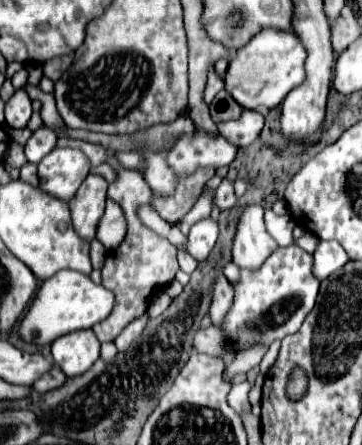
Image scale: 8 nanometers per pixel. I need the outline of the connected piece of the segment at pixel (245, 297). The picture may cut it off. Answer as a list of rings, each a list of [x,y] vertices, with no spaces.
[[[291,245],[271,253],[257,271],[241,269],[241,277],[233,287],[235,299],[221,323],[221,331],[231,343],[231,355],[237,355],[253,345],[269,347],[275,339],[281,341],[297,333],[315,305],[319,279],[313,277],[313,255]]]

